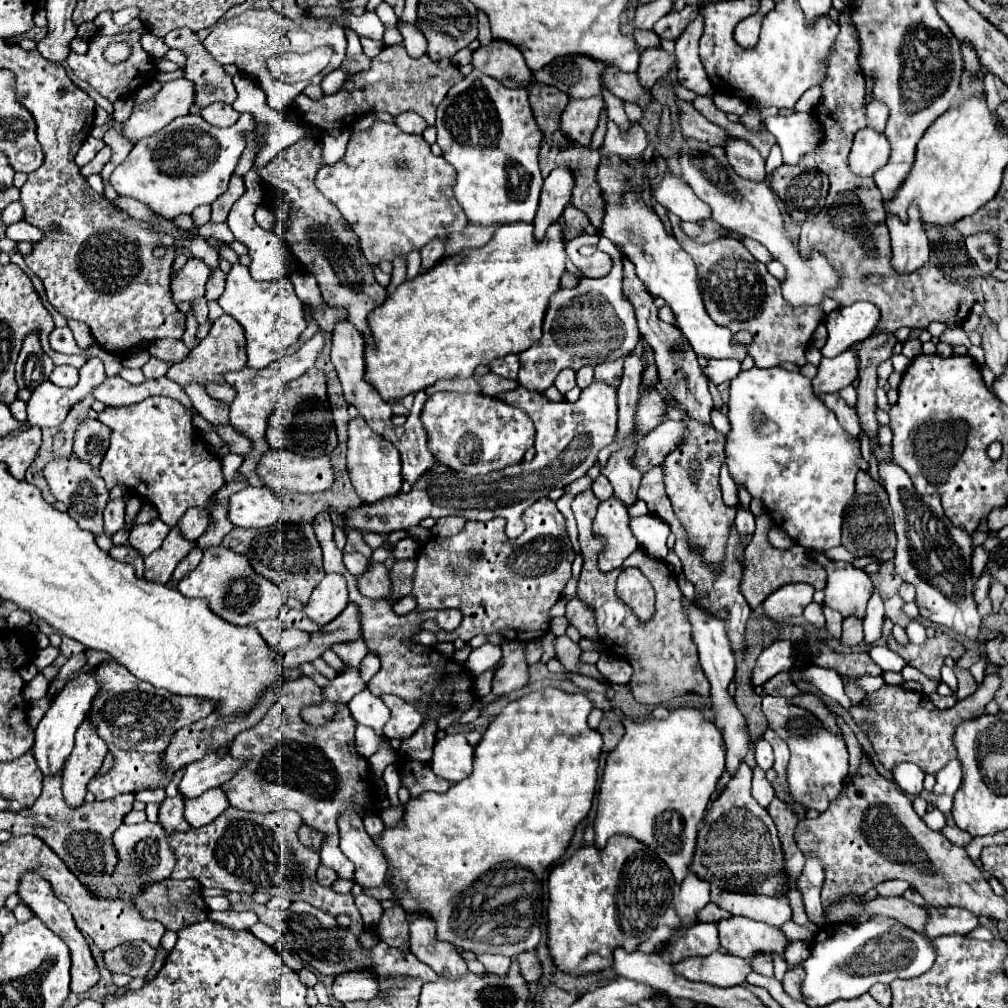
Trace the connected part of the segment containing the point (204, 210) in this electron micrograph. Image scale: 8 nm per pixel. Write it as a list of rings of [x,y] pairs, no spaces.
[[[201,205],[192,212],[192,219],[194,225],[199,227],[209,222],[211,218],[211,205]]]

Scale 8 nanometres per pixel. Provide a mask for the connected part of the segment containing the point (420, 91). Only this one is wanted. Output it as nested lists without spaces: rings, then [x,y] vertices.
[[[391,45],[385,47],[377,57],[371,59],[371,69],[357,73],[365,75],[365,87],[359,87],[353,83],[353,87],[337,91],[335,95],[321,97],[317,101],[297,95],[293,101],[293,109],[297,115],[301,115],[307,123],[317,125],[323,131],[335,129],[335,127],[345,127],[345,119],[369,113],[369,111],[387,111],[393,117],[405,113],[405,111],[415,111],[419,113],[429,125],[435,123],[435,109],[439,103],[445,99],[447,91],[463,79],[459,67],[451,59],[441,59],[433,61],[429,55],[421,55],[417,59],[409,57],[405,53],[403,45]]]

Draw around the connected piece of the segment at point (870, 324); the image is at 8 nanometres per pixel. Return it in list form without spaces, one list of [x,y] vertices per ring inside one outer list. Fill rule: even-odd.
[[[857,301],[849,307],[839,307],[825,317],[829,339],[821,349],[823,357],[835,357],[851,345],[867,339],[879,323],[879,309],[873,303]]]

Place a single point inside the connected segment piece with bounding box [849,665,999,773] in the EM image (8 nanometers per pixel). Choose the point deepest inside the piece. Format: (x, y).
(909, 728)

